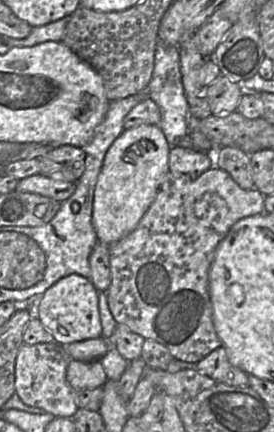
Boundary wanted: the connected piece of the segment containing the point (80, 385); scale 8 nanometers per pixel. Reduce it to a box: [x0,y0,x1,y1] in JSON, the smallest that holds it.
[66,359,108,390]

